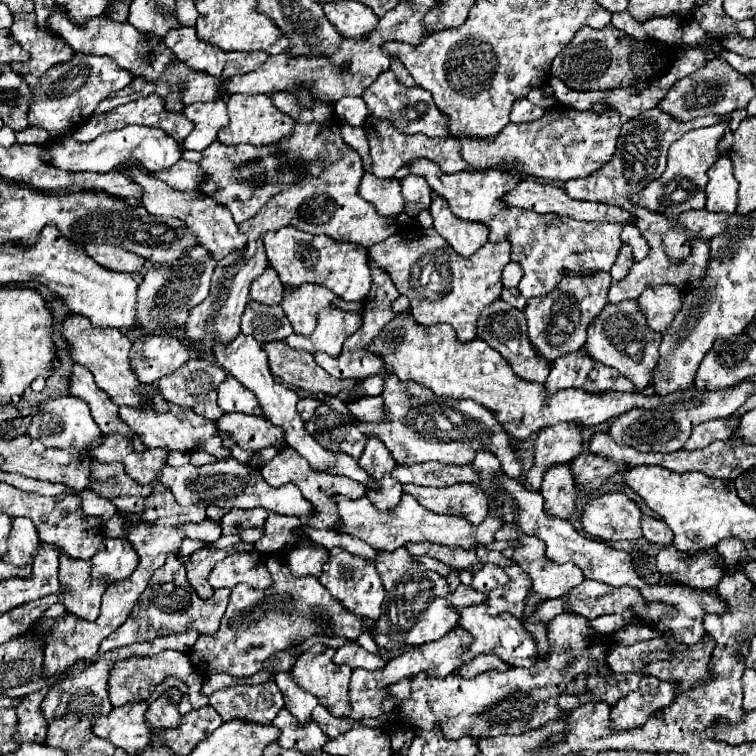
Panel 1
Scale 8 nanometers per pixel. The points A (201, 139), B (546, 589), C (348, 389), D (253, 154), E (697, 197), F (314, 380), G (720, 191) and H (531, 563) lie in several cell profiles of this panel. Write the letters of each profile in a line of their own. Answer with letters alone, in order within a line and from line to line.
A
B H
C F
D
E
G

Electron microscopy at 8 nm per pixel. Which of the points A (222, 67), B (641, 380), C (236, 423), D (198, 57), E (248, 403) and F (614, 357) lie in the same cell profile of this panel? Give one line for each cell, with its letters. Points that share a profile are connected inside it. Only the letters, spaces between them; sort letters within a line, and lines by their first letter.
A D
B F
C
E

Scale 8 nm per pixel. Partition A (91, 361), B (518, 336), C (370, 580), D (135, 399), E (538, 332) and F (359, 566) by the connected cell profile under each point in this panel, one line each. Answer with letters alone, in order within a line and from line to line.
A D
B
C F
E

